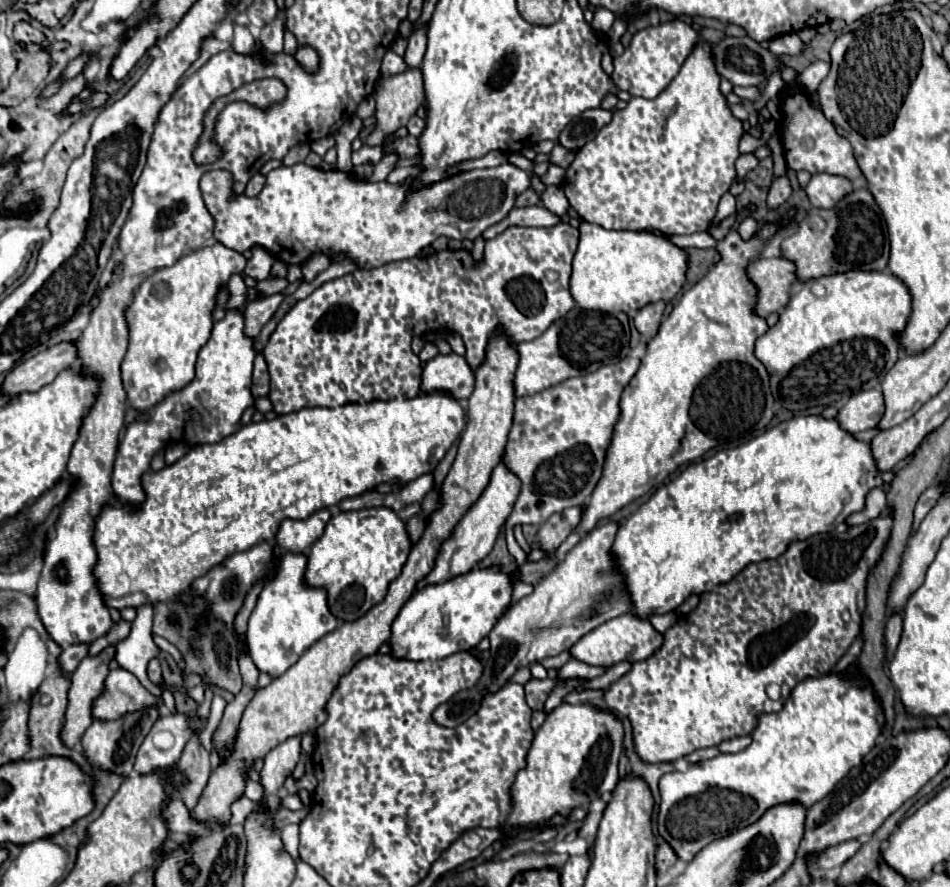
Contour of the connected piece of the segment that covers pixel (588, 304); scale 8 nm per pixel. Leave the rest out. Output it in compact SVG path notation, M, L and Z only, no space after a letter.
M583 221L581 241L573 257L573 275L571 275L571 295L575 303L583 309L595 309L605 313L629 313L639 311L641 307L655 301L671 301L687 281L687 253L673 245L667 235L653 235L649 231L609 231L595 223Z

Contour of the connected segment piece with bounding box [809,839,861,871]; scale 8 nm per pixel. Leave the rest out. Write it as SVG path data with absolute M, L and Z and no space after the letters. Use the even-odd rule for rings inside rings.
M851 839L845 843L839 843L837 847L827 847L825 851L821 851L821 855L817 855L817 863L813 863L813 859L809 859L809 869L811 871L819 871L819 869L831 869L831 867L841 867L849 857L853 857L859 849L859 841Z

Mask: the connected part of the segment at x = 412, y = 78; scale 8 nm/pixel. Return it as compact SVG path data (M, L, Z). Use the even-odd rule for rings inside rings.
M415 69L381 79L375 87L377 101L377 129L365 139L367 145L381 145L387 135L407 125L409 117L425 103L423 75L415 75Z

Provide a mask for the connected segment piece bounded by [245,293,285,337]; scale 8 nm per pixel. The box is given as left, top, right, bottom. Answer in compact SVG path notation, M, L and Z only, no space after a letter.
M277 293L273 297L265 297L261 301L251 301L245 309L245 333L249 337L255 337L261 333L265 323L275 315L277 307L285 301L283 293Z

